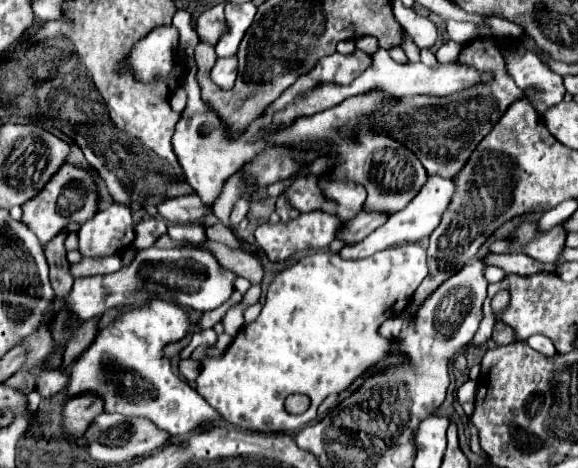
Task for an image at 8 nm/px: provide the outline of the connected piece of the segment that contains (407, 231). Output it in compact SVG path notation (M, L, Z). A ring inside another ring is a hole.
M429 176L427 184L421 188L421 192L401 210L401 212L395 212L393 216L389 216L389 220L379 226L377 230L373 230L367 238L363 238L361 242L355 242L355 244L347 244L341 248L339 256L343 258L349 258L349 260L357 260L357 258L367 258L379 250L385 250L389 246L395 246L395 244L407 244L407 242L419 242L423 238L429 238L431 232L439 226L441 222L441 216L443 212L447 210L451 198L453 198L453 192L455 192L457 184L453 180L443 180L439 176Z

